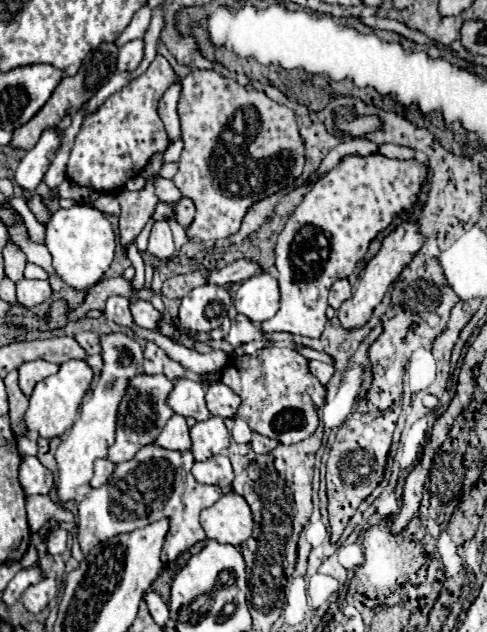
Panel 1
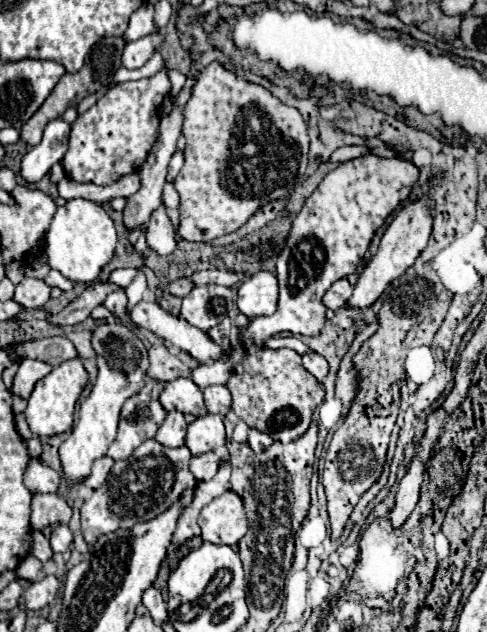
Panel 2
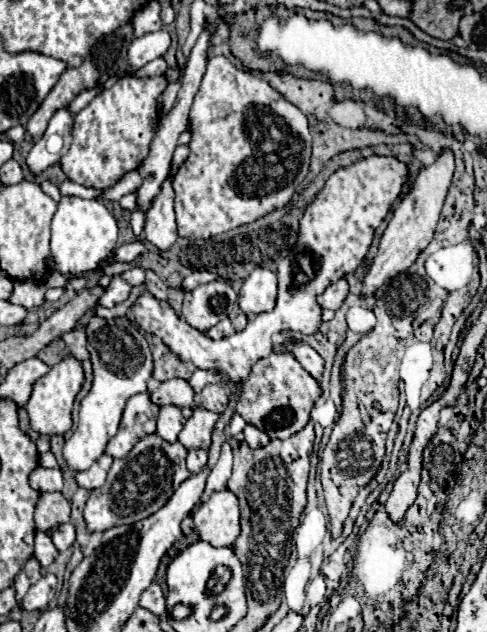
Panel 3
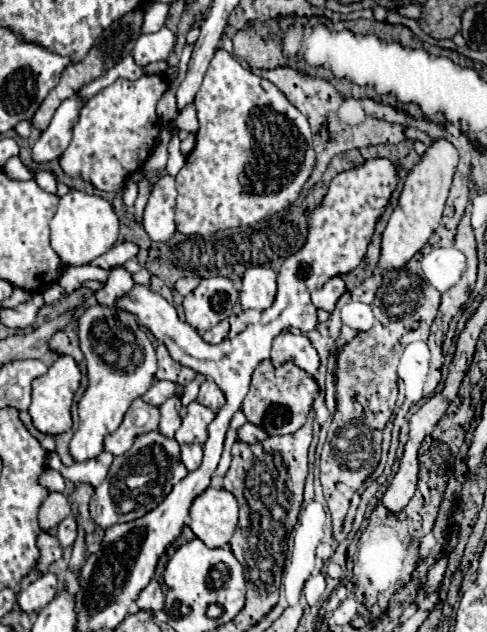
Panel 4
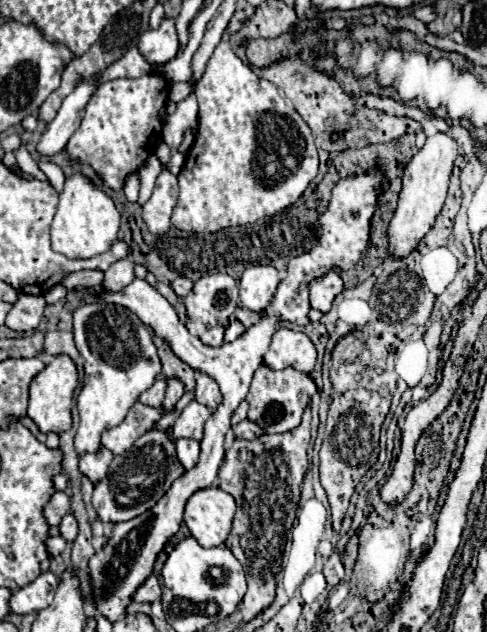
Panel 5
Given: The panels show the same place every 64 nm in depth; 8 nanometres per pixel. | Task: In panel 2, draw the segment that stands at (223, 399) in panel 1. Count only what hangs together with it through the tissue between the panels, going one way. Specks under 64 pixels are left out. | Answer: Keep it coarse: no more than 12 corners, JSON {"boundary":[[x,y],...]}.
{"boundary":[[208,386],[204,402],[210,414],[226,416],[232,406],[228,386]]}

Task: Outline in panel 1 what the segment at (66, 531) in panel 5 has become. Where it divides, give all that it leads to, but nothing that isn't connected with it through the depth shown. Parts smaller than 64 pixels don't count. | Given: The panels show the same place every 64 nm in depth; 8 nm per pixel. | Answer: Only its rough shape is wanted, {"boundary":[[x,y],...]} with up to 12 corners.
{"boundary":[[56,528],[46,540],[48,554],[62,554],[68,530]]}

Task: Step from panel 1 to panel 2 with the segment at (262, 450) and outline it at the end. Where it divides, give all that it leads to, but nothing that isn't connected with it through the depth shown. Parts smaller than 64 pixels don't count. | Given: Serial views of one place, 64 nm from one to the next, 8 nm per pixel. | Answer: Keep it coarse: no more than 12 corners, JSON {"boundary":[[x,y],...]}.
{"boundary":[[248,430],[248,446],[266,450],[274,440],[266,432]]}

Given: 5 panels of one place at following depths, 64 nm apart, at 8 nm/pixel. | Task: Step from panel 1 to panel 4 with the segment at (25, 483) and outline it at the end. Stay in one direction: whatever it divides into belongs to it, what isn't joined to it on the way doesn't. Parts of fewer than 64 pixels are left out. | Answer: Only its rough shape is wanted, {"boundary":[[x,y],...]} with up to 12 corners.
{"boundary":[[44,470],[40,482],[50,492],[64,492],[64,478],[56,470]]}

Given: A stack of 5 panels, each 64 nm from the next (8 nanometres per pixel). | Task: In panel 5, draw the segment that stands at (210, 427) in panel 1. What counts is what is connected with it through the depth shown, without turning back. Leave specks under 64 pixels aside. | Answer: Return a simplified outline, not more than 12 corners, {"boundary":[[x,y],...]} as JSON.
{"boundary":[[192,400],[172,424],[172,438],[202,440],[210,410]]}

